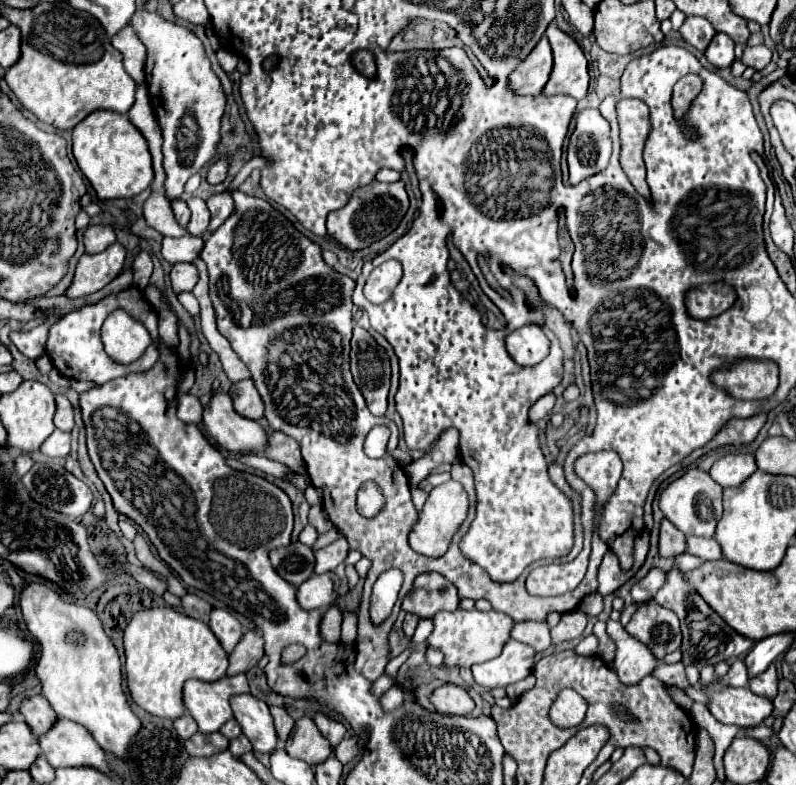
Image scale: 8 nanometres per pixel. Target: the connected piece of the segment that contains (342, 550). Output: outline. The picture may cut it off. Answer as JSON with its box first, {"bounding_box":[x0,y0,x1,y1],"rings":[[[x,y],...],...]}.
{"bounding_box":[315,539,349,573],"rings":[[[337,539],[331,545],[315,551],[315,573],[333,571],[339,563],[347,559],[347,553],[349,553],[347,539]]]}

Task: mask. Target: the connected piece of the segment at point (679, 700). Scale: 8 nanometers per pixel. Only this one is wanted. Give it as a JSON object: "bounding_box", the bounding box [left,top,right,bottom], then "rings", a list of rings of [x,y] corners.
{"bounding_box":[668,686,693,711],"rings":[[[668,686],[668,693],[671,698],[686,711],[689,711],[693,701],[683,693],[683,691],[674,686]]]}

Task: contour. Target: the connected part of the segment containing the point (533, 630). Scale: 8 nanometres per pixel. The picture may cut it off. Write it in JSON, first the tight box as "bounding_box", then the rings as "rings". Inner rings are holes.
{"bounding_box":[511,621,551,651],"rings":[[[537,621],[515,623],[511,629],[511,637],[525,645],[531,645],[535,651],[545,651],[551,645],[551,635],[549,635],[547,623],[537,623]]]}

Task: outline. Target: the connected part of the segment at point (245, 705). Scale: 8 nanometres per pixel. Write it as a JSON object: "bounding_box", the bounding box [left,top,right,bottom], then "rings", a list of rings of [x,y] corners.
{"bounding_box":[229,693,277,753],"rings":[[[245,693],[233,695],[229,703],[235,721],[241,725],[243,735],[251,741],[253,749],[261,753],[271,753],[277,747],[277,735],[273,727],[273,717],[265,701],[253,697],[251,693]]]}

